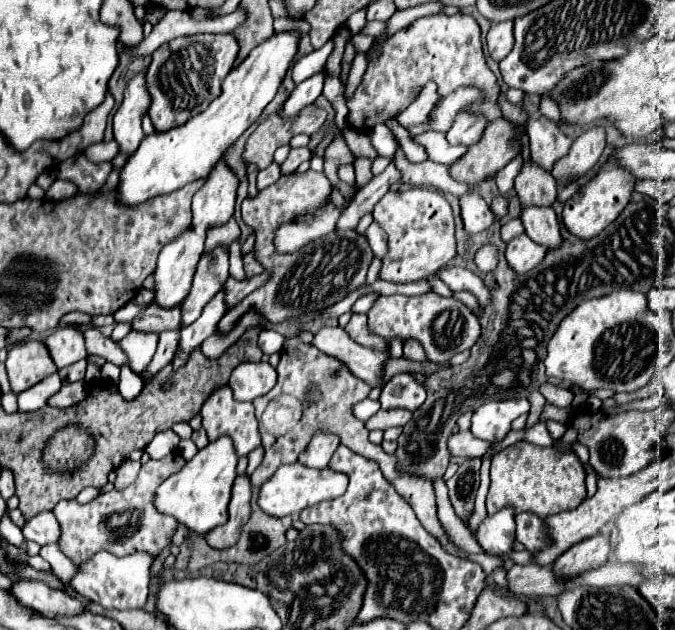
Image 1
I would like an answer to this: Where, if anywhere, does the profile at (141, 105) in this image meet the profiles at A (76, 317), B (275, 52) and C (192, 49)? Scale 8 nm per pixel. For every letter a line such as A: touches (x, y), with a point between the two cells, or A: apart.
A: apart
B: touches (138, 145)
C: touches (148, 91)

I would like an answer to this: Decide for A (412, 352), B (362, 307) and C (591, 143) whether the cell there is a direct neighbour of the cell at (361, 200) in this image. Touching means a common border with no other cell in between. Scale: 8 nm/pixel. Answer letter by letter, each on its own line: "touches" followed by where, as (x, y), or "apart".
A: apart
B: apart
C: apart

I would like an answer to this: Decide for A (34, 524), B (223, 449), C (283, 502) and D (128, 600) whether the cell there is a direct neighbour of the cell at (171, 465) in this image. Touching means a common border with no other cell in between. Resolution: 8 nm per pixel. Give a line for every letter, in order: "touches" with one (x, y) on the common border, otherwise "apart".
A: touches (58, 525)
B: touches (154, 492)
C: apart
D: touches (116, 555)

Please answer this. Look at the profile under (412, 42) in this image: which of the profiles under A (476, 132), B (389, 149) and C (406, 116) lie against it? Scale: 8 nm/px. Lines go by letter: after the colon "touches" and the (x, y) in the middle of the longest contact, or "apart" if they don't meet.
A: touches (478, 112)
B: touches (374, 124)
C: touches (420, 90)

